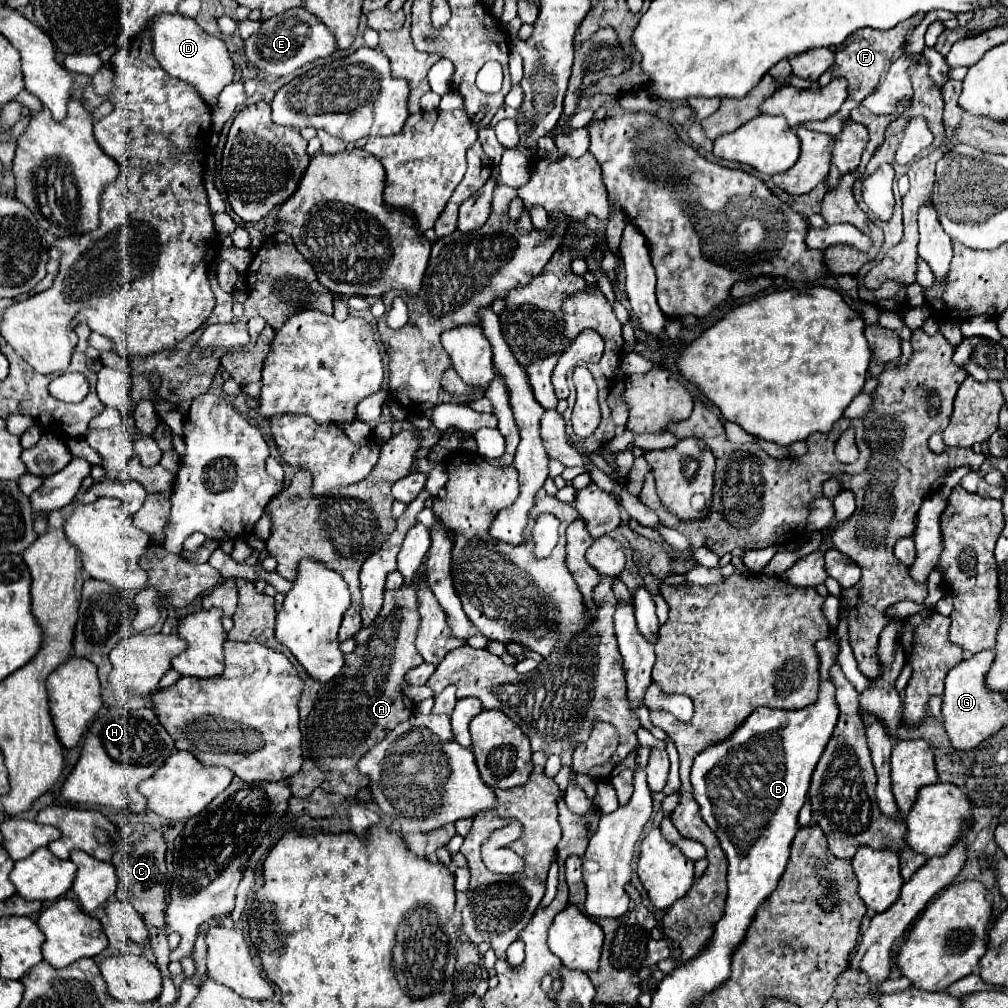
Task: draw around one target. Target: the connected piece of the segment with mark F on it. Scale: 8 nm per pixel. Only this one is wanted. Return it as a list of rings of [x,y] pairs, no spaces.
[[[922,13],[914,15],[914,17],[908,19],[908,21],[898,23],[896,27],[892,27],[892,29],[888,29],[888,31],[878,31],[878,29],[870,29],[870,27],[854,31],[854,33],[836,49],[836,61],[834,61],[834,65],[830,67],[830,71],[824,73],[824,75],[818,79],[818,85],[824,87],[824,85],[828,85],[834,77],[844,77],[844,79],[848,81],[848,85],[852,87],[852,99],[846,99],[844,105],[842,105],[842,109],[840,109],[834,117],[830,117],[828,121],[802,123],[802,127],[812,129],[812,131],[818,131],[818,133],[826,133],[826,135],[836,135],[836,131],[842,129],[844,121],[850,119],[850,111],[852,111],[854,107],[858,107],[860,101],[866,97],[866,93],[870,93],[870,91],[878,85],[882,71],[888,67],[890,59],[894,57],[894,51],[898,53],[898,49],[906,43],[906,31],[908,31],[908,27],[914,27],[918,19],[922,19]]]

